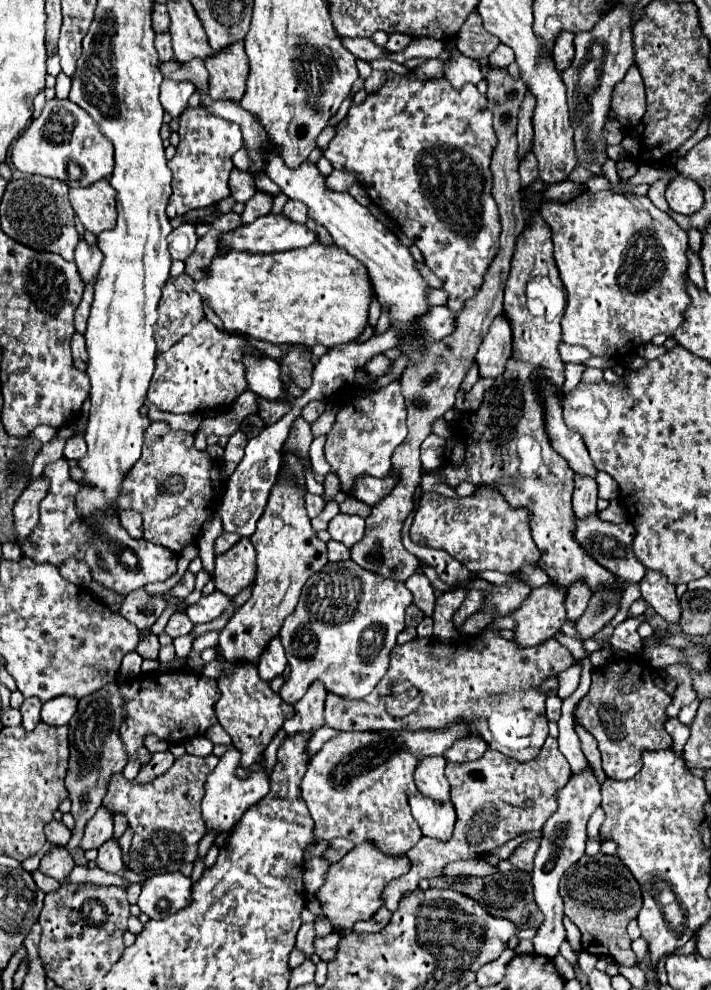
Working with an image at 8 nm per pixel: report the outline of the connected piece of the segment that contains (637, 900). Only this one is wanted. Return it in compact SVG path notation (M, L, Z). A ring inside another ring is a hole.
M601 852L595 856L583 856L565 872L561 880L561 896L565 902L565 916L569 916L583 934L581 942L585 952L613 956L623 966L637 964L627 936L627 924L637 918L637 912L641 910L641 890L637 880L617 856Z

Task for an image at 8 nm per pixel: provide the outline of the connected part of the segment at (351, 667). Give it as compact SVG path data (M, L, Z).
M353 560L327 562L319 572L315 572L299 598L299 604L291 616L285 618L285 624L279 632L287 660L289 660L289 680L281 688L281 698L289 704L295 704L303 698L311 682L321 680L329 692L335 692L345 698L365 698L379 680L385 676L389 666L389 652L395 646L397 634L405 628L405 610L411 606L413 596L403 582L383 578L371 570L357 566Z

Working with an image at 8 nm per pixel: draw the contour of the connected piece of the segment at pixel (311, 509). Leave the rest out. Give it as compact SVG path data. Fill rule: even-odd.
M305 494L305 506L307 506L307 514L309 514L309 518L315 518L321 510L323 510L323 506L325 506L325 502L323 502L323 498L321 496L313 496L313 494Z

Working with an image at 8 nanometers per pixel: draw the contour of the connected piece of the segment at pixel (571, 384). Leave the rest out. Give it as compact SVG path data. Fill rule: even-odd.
M567 364L565 366L565 386L563 386L563 394L575 390L575 386L581 380L583 370L585 370L585 366L577 366L577 364Z

